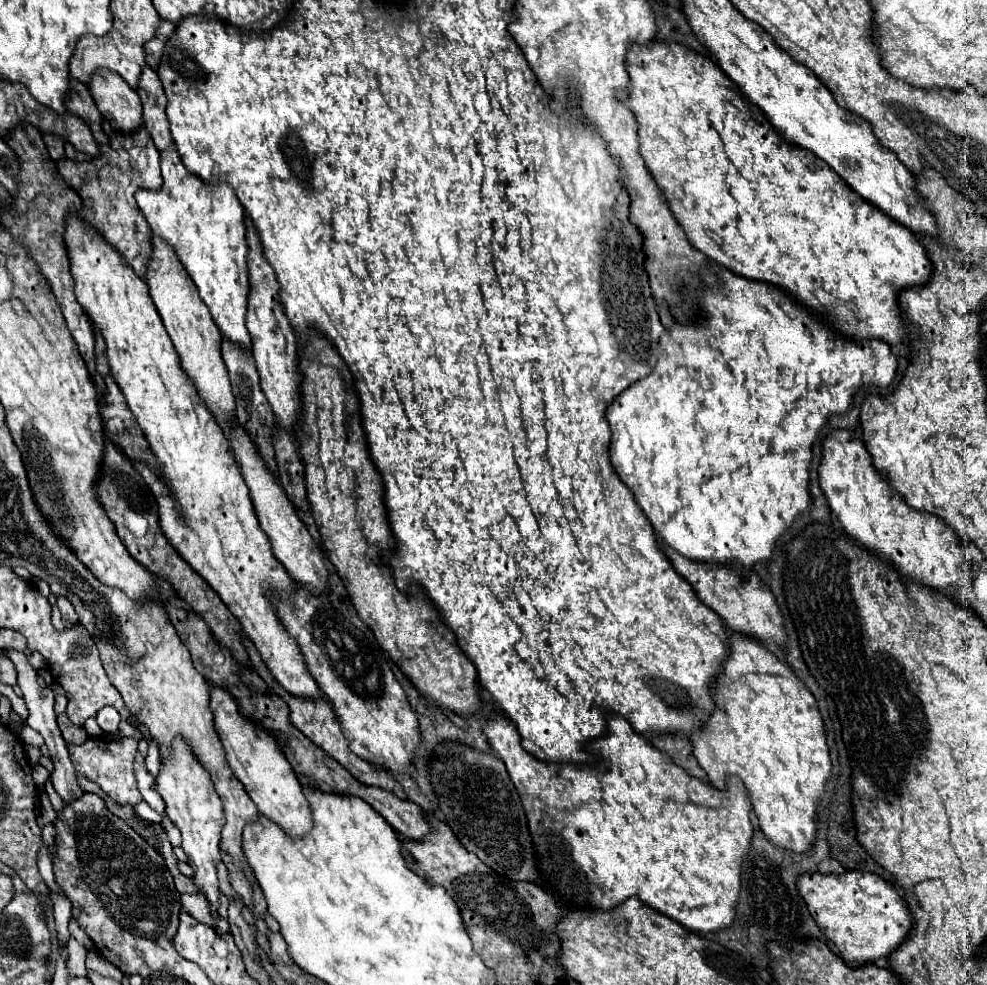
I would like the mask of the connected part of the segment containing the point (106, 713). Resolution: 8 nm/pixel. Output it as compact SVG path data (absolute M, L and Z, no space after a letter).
M105 706L97 713L96 721L105 734L113 734L119 726L119 712L111 706Z

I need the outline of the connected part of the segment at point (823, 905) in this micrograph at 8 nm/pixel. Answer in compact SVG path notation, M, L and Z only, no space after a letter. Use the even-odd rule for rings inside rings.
M845 870L843 874L807 872L797 876L795 882L813 920L847 966L861 966L889 956L911 930L913 920L905 900L877 874L861 870Z

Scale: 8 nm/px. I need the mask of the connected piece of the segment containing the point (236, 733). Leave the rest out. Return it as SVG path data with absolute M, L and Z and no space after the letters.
M211 686L211 712L233 776L245 786L259 814L277 822L287 834L301 836L309 832L313 822L307 798L301 790L299 780L295 778L295 772L291 770L291 764L283 758L283 752L273 742L273 738L265 730L257 728L249 718L243 718L243 714L239 714L235 698L231 694L225 694L225 690L219 690L217 686Z

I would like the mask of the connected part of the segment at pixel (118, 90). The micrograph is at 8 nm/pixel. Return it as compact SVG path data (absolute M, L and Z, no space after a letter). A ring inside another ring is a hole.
M99 70L95 78L87 84L97 110L103 114L105 120L109 120L113 130L119 132L133 132L143 124L143 112L141 112L141 100L119 74L113 70Z

